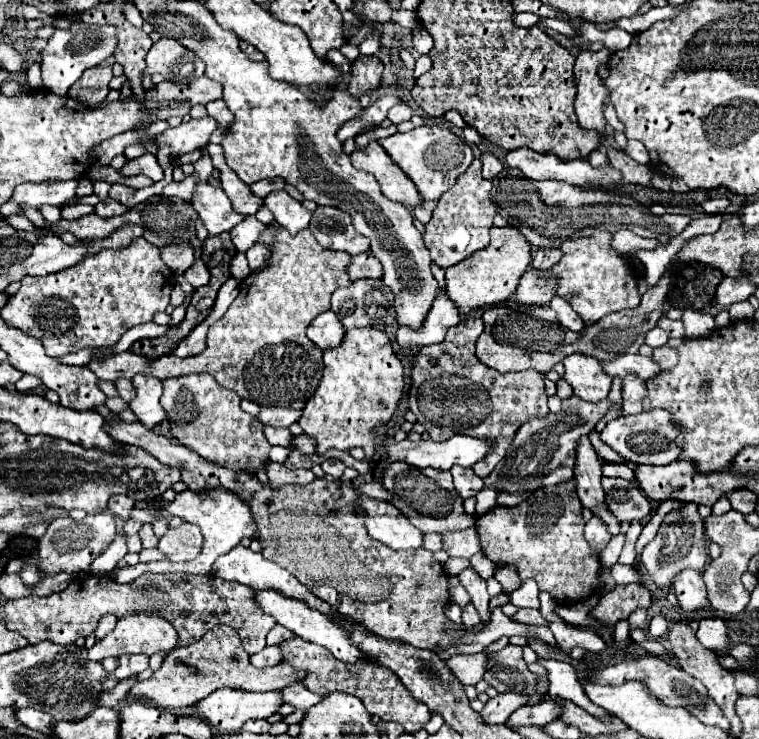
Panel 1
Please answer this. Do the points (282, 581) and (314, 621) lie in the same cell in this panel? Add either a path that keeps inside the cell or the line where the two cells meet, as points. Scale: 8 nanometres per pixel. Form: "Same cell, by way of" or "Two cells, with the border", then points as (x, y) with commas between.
Two cells, with the border (253, 589), (263, 590), (271, 588), (277, 590), (290, 598), (294, 598), (294, 600), (301, 600), (310, 608), (321, 612), (323, 615), (327, 615)

